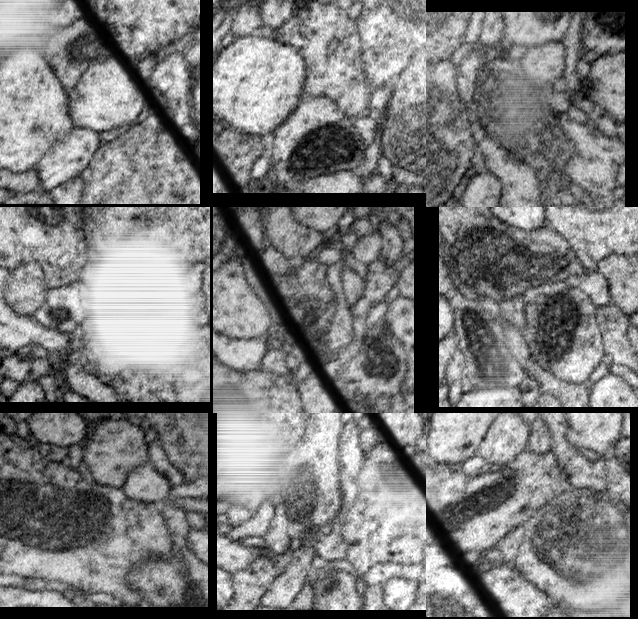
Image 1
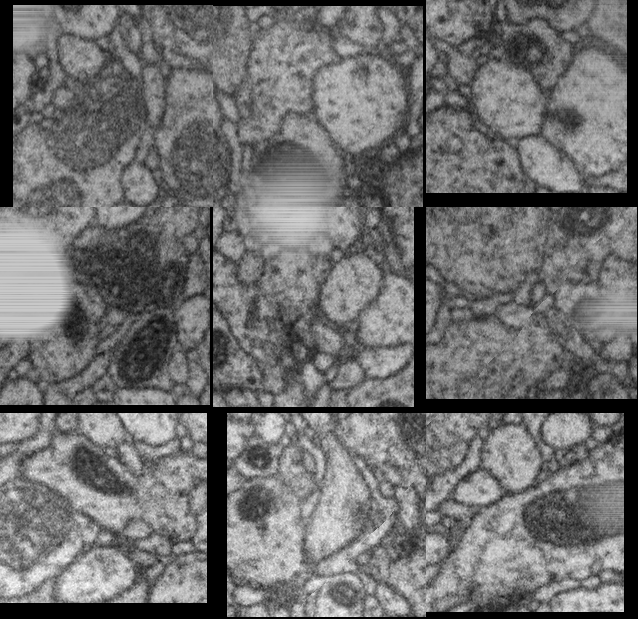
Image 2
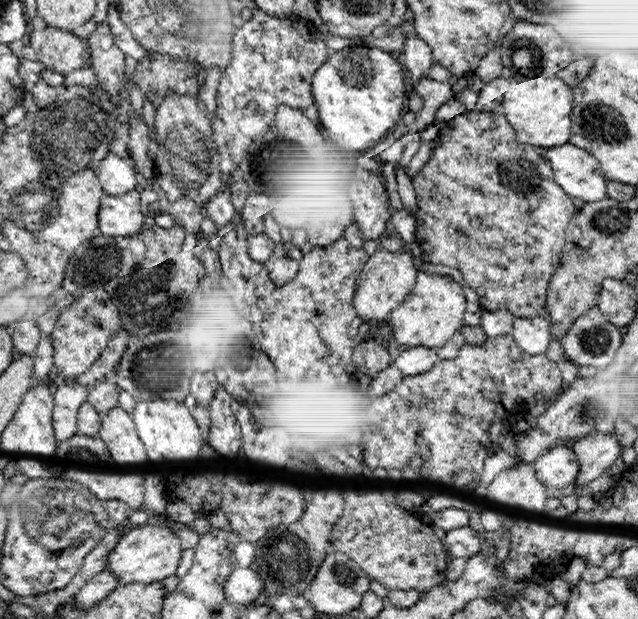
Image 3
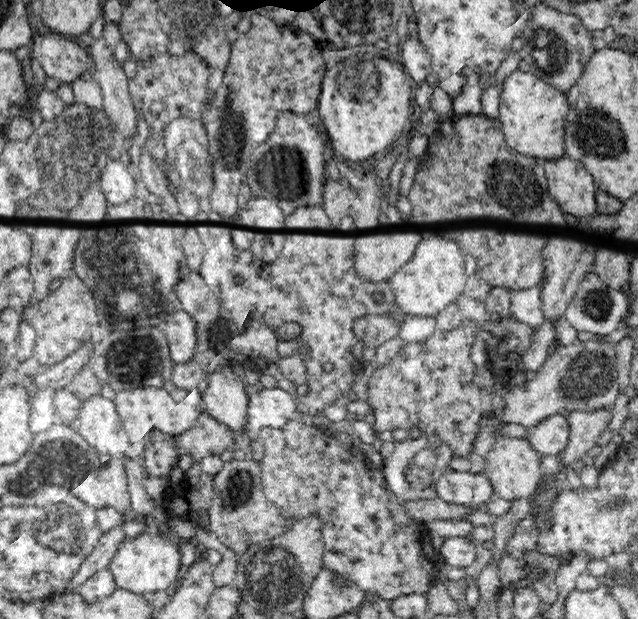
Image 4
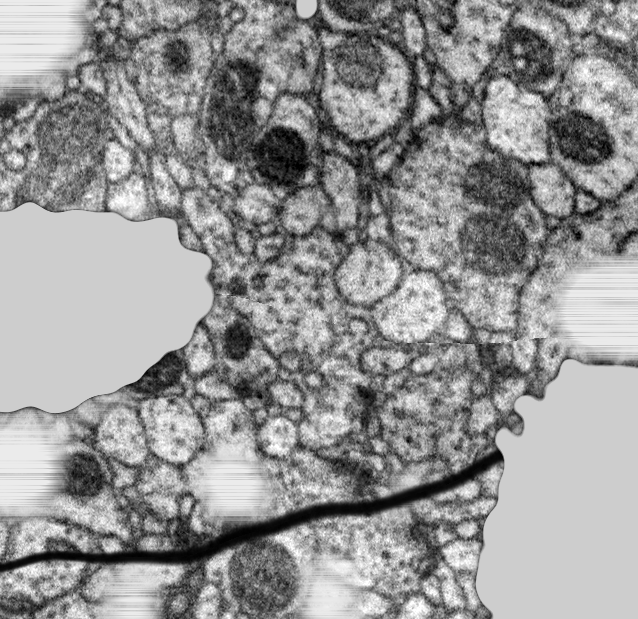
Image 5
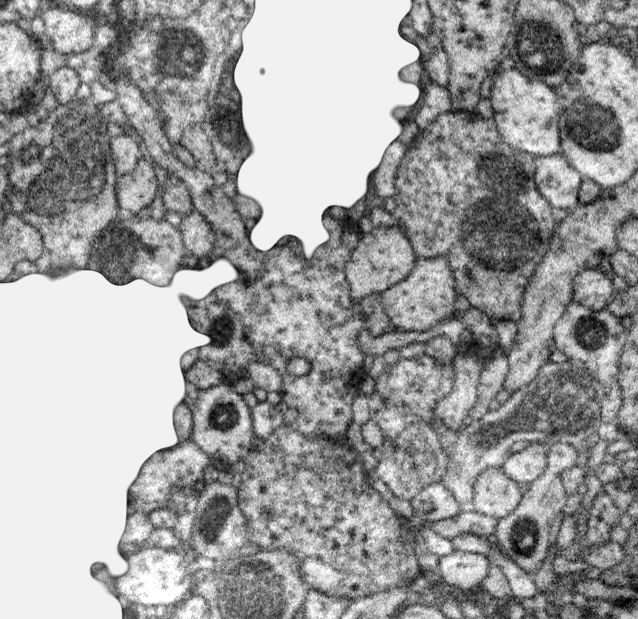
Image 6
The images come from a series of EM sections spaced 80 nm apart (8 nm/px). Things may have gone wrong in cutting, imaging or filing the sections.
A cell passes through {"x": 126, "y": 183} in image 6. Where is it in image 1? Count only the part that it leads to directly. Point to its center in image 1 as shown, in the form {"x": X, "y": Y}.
{"x": 525, "y": 213}

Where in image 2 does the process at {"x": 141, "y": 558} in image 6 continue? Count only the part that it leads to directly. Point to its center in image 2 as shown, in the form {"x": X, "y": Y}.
{"x": 97, "y": 575}

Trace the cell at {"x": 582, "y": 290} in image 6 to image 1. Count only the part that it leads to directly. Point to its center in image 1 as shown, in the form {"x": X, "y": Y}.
{"x": 25, "y": 289}

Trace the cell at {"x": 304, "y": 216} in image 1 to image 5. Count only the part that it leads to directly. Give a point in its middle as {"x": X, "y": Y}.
{"x": 258, "y": 204}

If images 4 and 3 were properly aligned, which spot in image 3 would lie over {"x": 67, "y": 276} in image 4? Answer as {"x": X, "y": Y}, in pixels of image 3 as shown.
{"x": 60, "y": 292}

